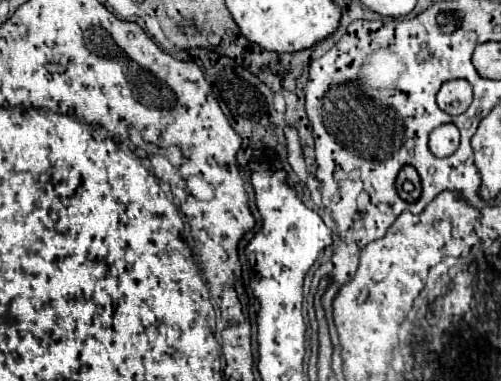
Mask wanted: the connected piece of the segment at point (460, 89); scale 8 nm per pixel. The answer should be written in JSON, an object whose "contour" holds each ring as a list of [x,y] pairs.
{"contour":[[[463,79],[443,83],[441,91],[437,93],[437,105],[449,115],[465,113],[471,105],[471,85]]]}

